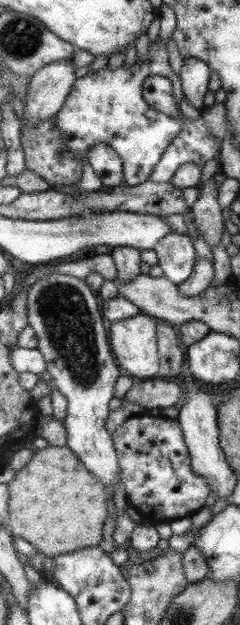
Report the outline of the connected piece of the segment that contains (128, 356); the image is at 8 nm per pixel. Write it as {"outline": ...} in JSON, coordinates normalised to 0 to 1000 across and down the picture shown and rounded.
{"outline":[[[575,502],[467,517],[454,549],[525,600],[604,606],[658,603],[654,518],[633,509]]]}

